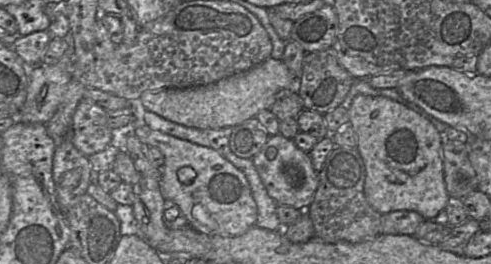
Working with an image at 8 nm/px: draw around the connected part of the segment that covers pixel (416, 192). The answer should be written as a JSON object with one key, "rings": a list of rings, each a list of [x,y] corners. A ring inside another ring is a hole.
{"rings":[[[356,95],[348,107],[349,125],[357,137],[357,150],[366,168],[364,194],[369,205],[380,214],[415,211],[433,220],[445,209],[449,195],[444,182],[442,145],[444,136],[419,113],[385,96]]]}

